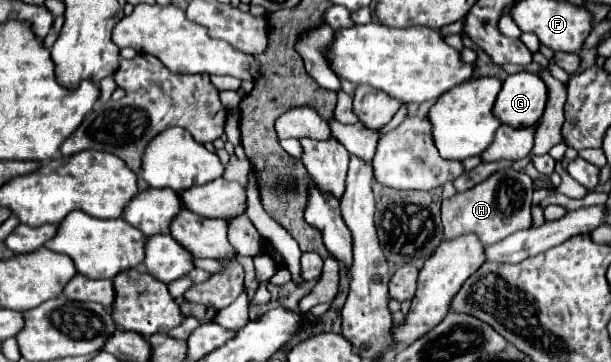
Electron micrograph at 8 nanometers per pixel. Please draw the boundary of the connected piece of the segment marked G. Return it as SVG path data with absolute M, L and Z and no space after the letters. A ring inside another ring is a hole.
M519 72L507 76L495 100L493 116L511 128L533 126L545 108L547 88L537 74Z

